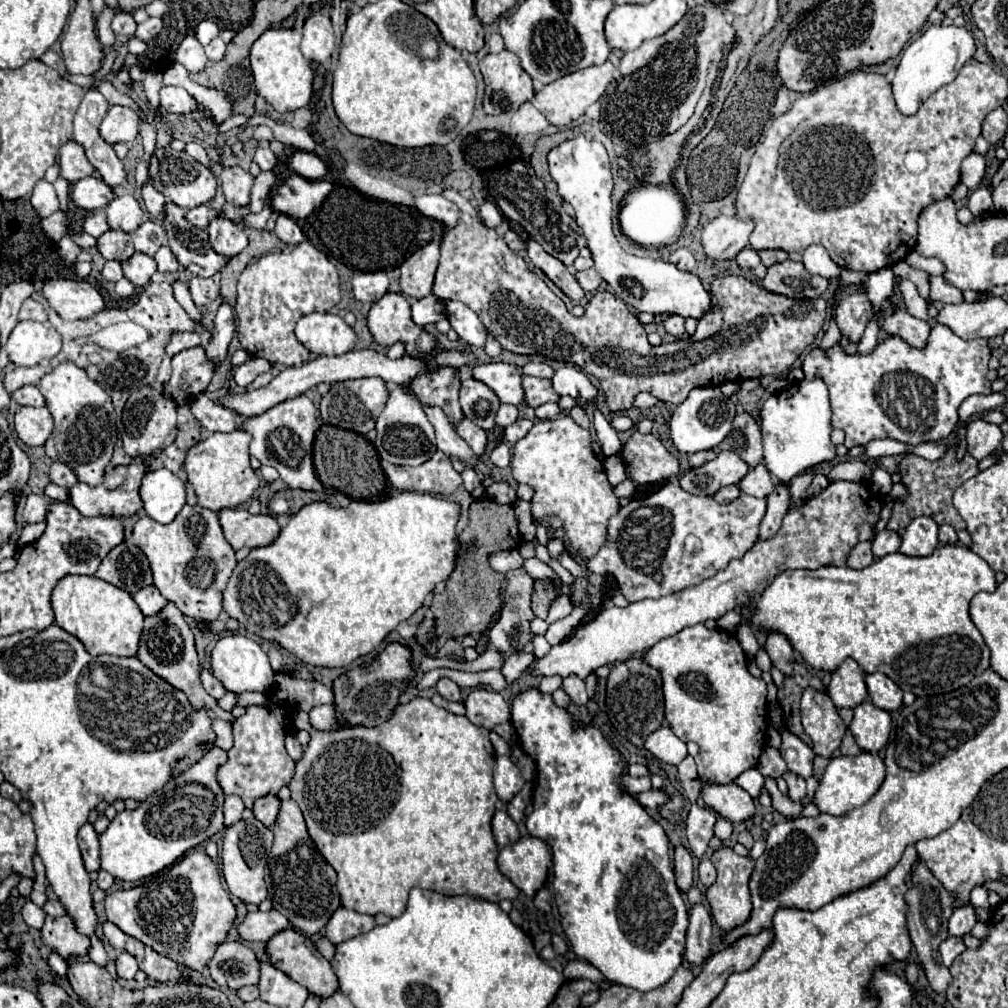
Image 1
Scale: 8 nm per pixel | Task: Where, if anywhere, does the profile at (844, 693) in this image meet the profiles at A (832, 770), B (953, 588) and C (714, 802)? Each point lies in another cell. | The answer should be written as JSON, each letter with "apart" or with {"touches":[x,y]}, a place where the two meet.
{"A":"apart","B":{"touches":[855,661]},"C":"apart"}

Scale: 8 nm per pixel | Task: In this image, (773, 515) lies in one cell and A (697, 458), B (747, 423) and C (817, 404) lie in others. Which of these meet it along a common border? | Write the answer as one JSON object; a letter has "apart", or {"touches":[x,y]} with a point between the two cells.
{"A":"apart","B":"apart","C":{"touches":[782,484]}}

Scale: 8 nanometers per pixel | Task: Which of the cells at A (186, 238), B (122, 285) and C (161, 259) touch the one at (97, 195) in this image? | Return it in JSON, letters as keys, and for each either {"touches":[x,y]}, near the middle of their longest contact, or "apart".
{"A":"apart","B":"apart","C":"apart"}

